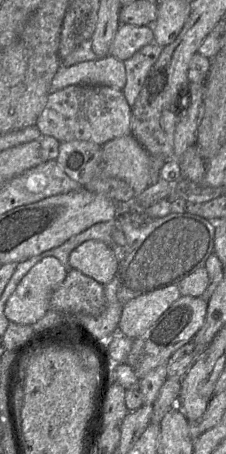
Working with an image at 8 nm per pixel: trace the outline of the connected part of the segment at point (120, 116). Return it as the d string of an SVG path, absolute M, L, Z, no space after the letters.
M69 85L50 91L36 127L42 135L56 138L60 143L74 140L104 145L108 141L131 133L131 108L123 91L104 85Z

